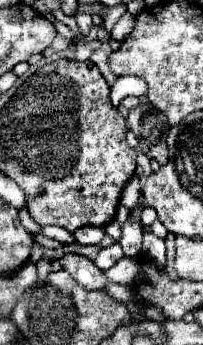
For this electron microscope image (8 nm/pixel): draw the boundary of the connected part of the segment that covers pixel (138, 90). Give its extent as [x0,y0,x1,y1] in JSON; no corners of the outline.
[110,76,148,108]

